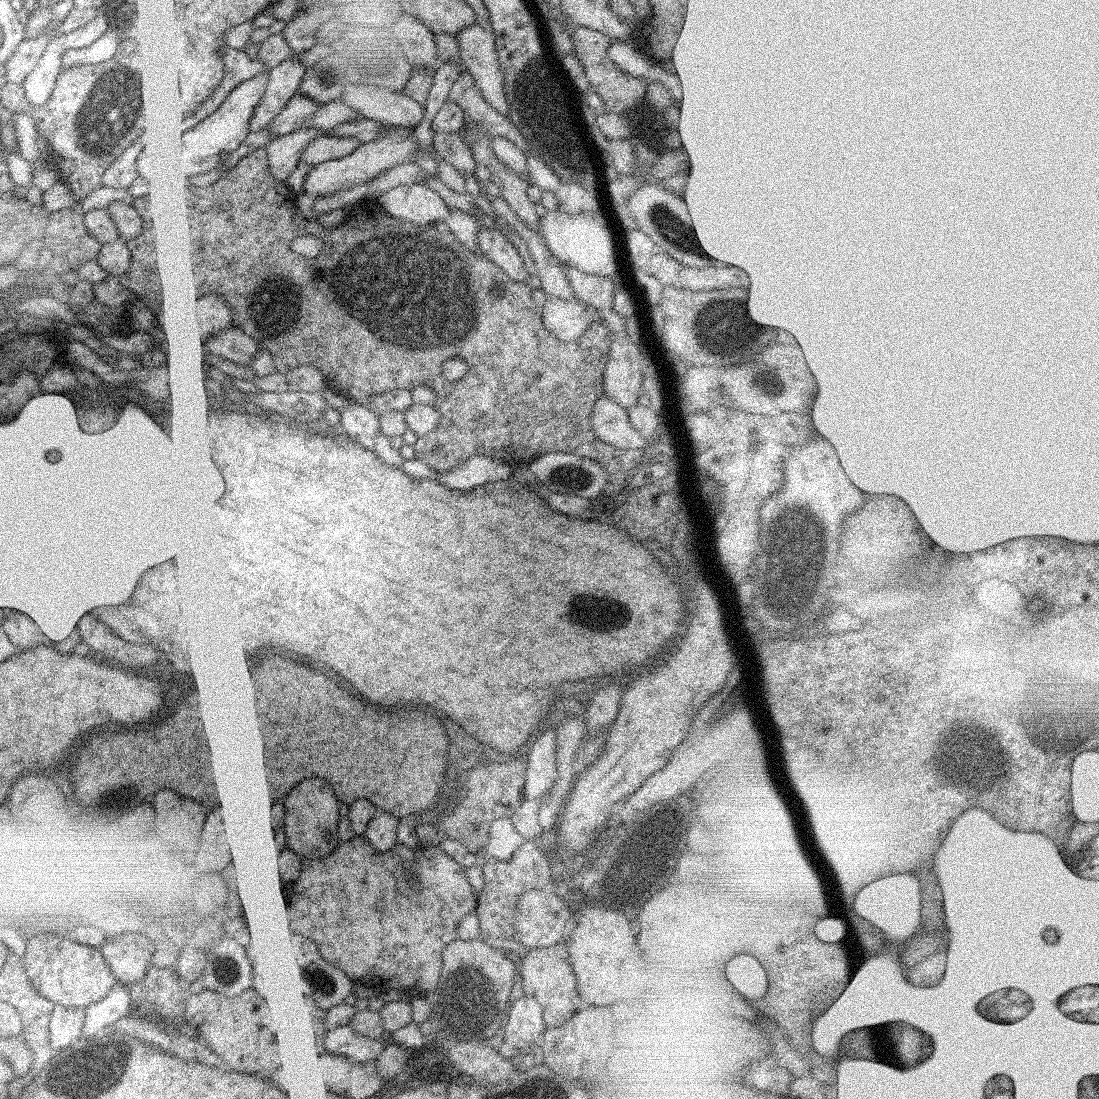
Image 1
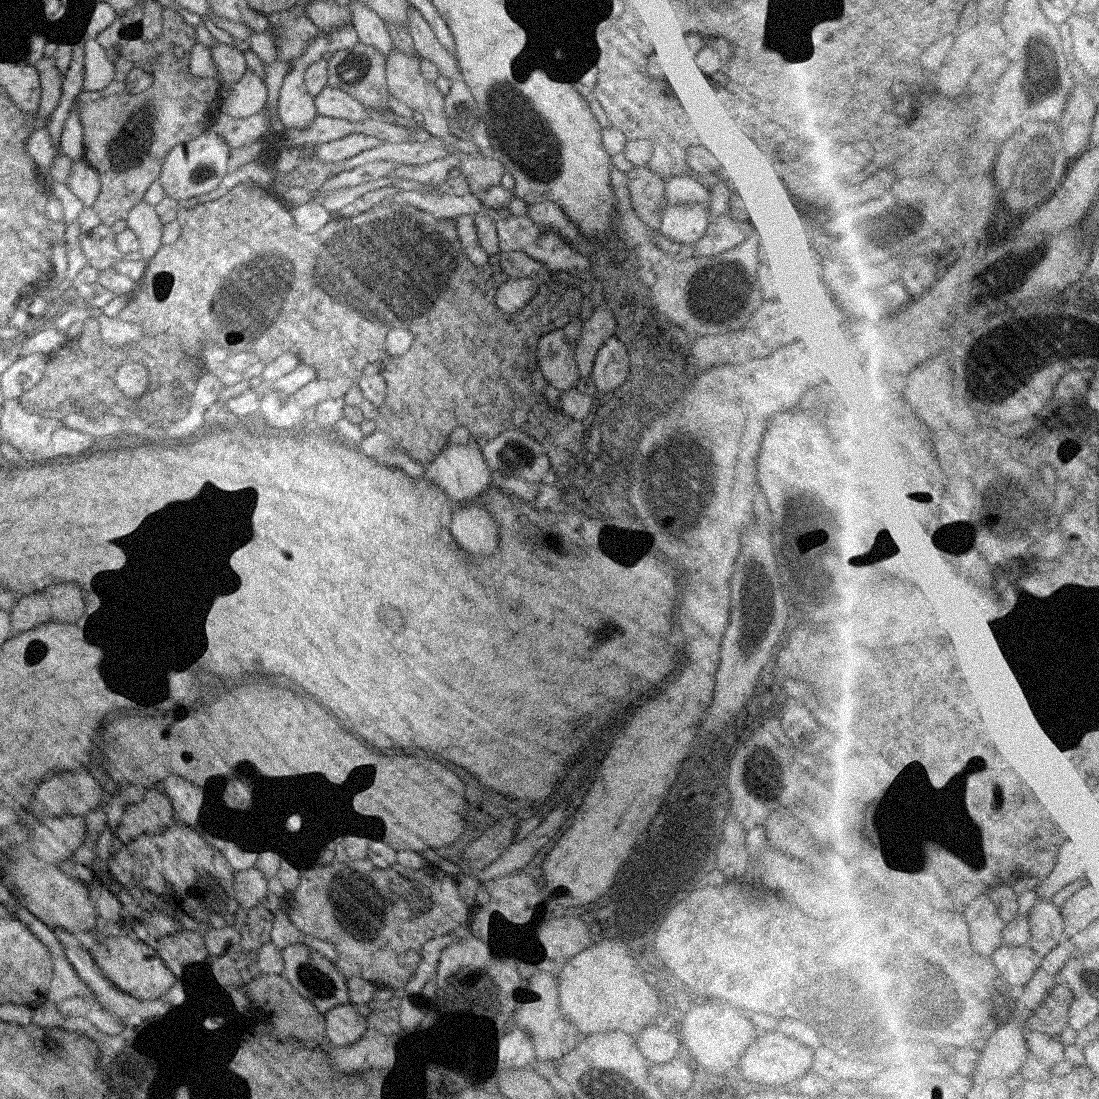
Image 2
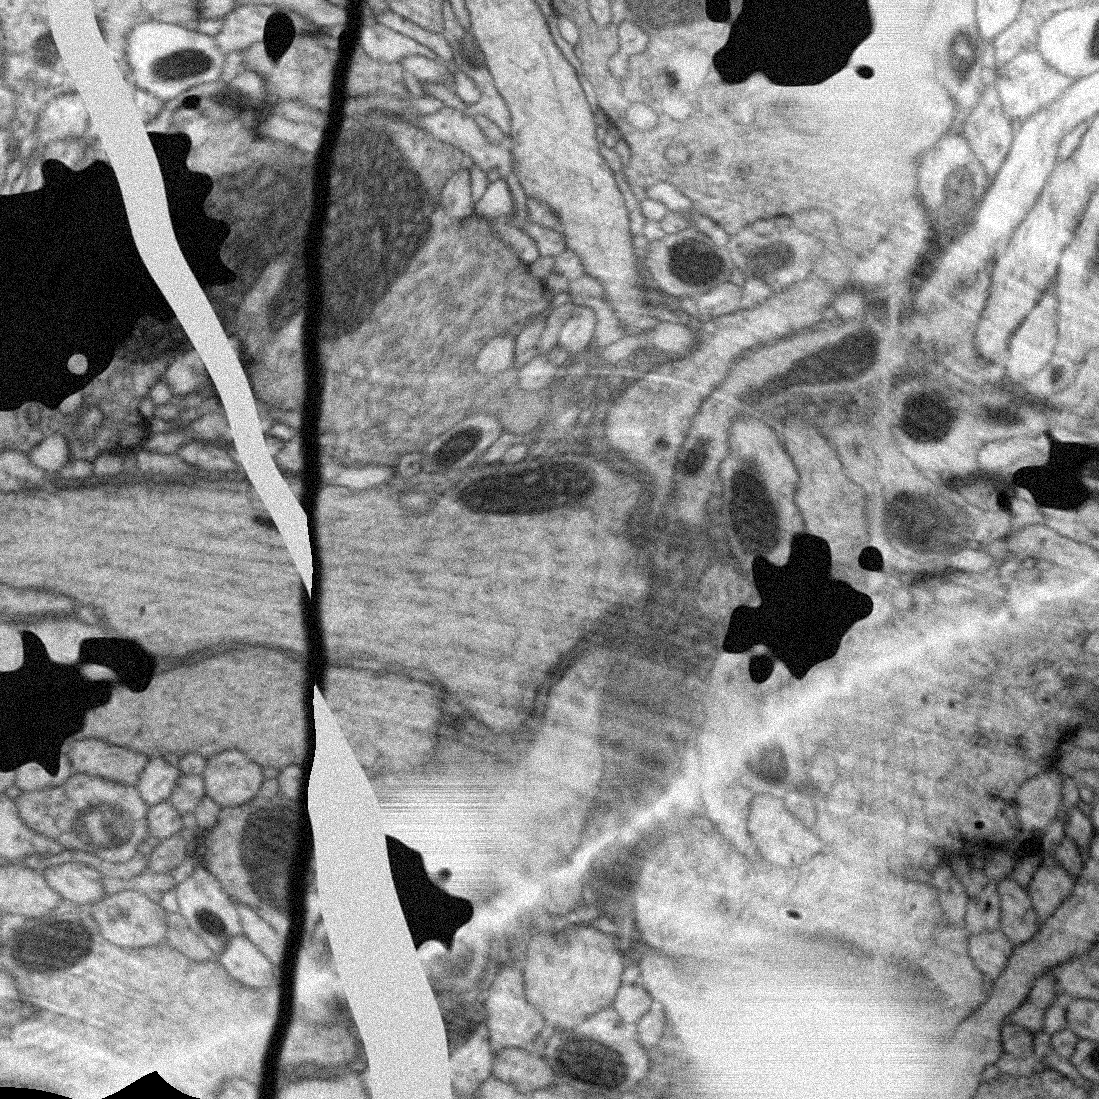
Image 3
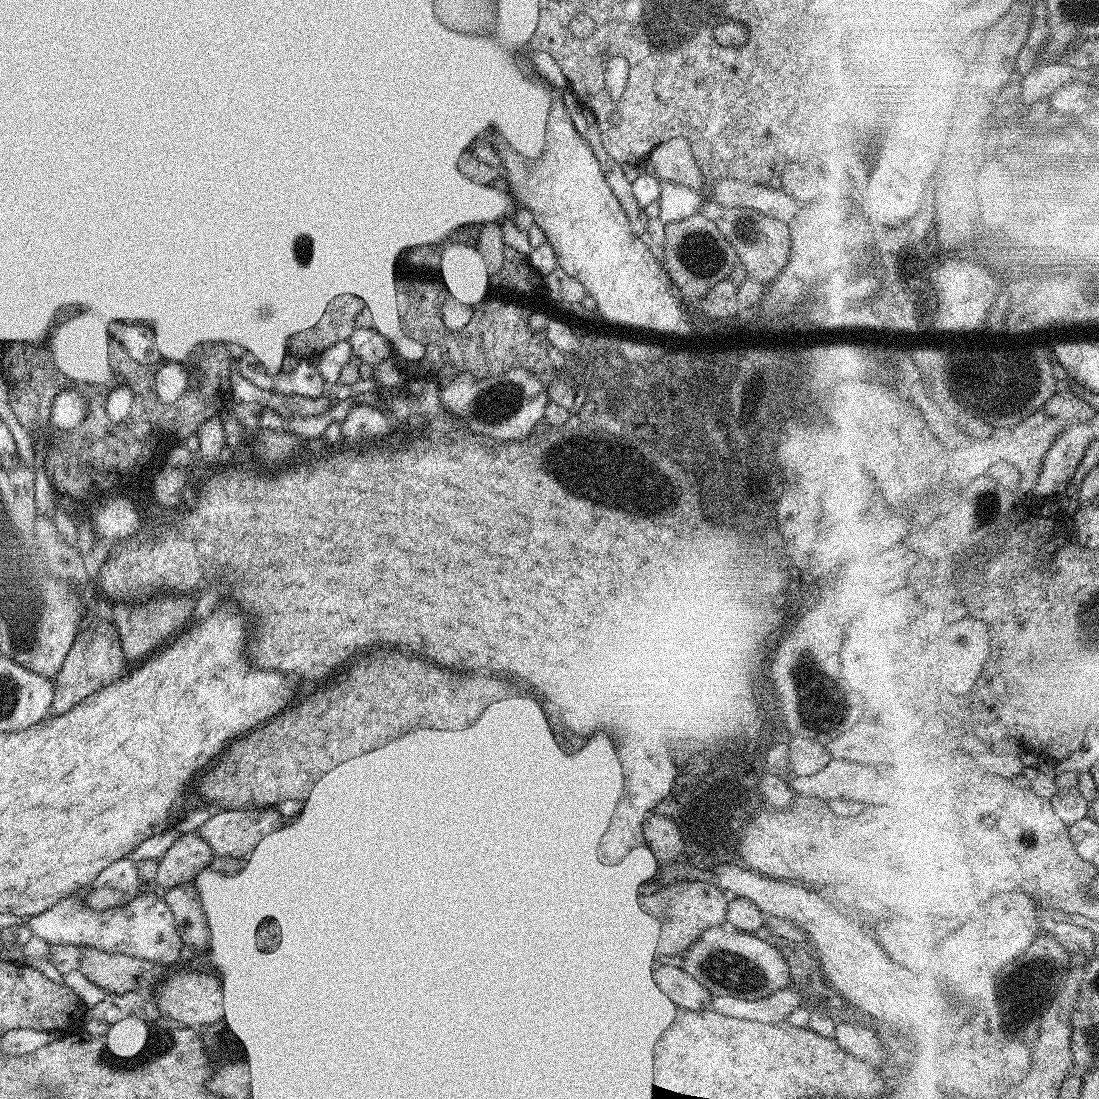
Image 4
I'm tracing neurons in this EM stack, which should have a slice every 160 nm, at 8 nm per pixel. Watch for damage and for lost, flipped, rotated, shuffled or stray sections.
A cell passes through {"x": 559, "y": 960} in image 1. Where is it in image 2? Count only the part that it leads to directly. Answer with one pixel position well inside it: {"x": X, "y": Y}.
{"x": 551, "y": 1033}

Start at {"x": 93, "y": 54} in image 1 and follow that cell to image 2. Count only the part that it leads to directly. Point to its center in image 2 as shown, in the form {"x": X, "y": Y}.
{"x": 100, "y": 73}

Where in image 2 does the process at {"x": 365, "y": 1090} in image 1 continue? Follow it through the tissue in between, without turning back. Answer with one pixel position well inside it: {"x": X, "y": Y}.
{"x": 374, "y": 1050}

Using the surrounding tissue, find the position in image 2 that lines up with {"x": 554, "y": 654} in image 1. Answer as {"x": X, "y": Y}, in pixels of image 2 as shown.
{"x": 555, "y": 677}

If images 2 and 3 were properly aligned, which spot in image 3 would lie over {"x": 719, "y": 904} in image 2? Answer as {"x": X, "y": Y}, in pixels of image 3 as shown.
{"x": 686, "y": 843}

